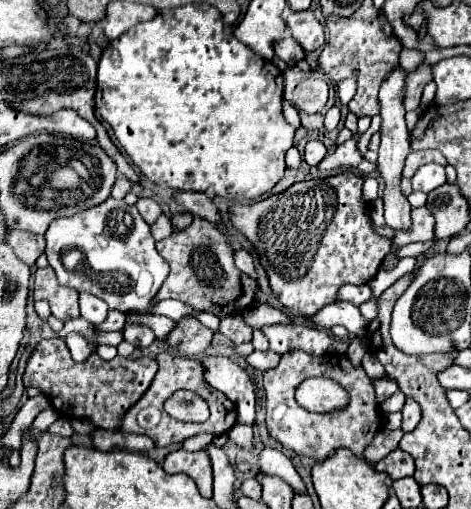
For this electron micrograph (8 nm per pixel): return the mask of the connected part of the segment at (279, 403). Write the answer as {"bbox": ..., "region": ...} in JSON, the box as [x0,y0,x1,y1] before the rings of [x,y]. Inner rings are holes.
{"bbox":[263,350,383,462],"region":[[[291,350],[281,356],[281,362],[277,368],[267,370],[263,374],[263,388],[267,392],[267,430],[269,430],[269,434],[275,440],[279,440],[287,450],[309,456],[317,462],[321,462],[323,458],[329,458],[339,448],[347,448],[347,450],[355,452],[359,458],[363,458],[365,448],[373,442],[375,434],[383,428],[383,416],[377,406],[377,396],[375,396],[375,390],[367,378],[365,370],[355,368],[345,354],[325,354],[325,356],[317,358],[311,354],[303,354],[303,350]],[[315,376],[331,378],[347,390],[349,402],[343,410],[315,414],[315,412],[307,412],[301,406],[297,406],[297,402],[293,398],[293,390],[305,378],[315,378]]]}

